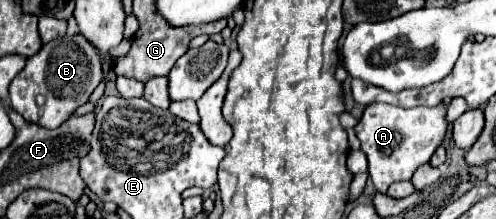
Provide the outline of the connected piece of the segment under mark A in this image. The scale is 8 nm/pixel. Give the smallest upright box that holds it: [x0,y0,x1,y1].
[356,104,446,192]

